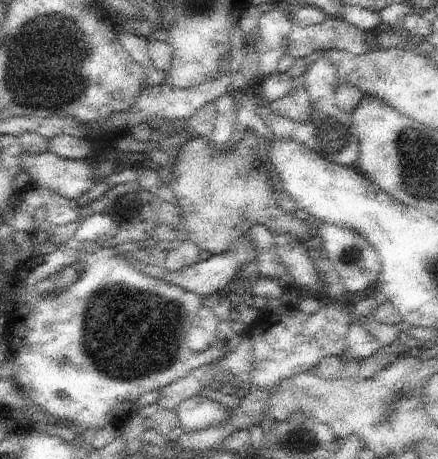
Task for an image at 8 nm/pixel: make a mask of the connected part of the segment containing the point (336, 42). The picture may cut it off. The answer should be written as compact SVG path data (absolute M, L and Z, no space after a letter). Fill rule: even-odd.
M329 17L324 23L314 24L307 28L302 28L293 21L288 40L288 55L295 59L307 58L313 51L333 50L334 48L349 51L354 55L364 53L367 49L365 31L353 26L350 22L343 22L333 17Z

